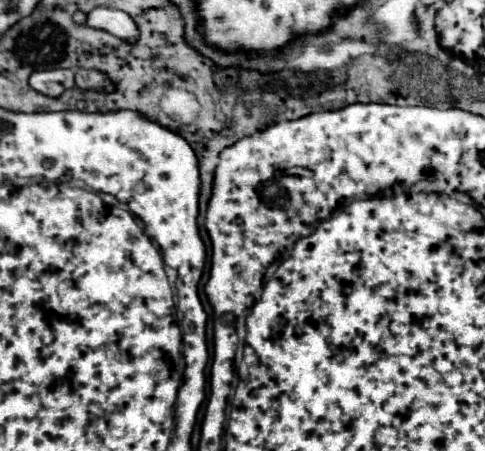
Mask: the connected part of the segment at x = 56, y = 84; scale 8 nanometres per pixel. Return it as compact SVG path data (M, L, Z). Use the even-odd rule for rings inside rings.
M44 70L34 72L30 76L30 86L46 96L58 98L64 90L74 86L74 72L72 70Z

